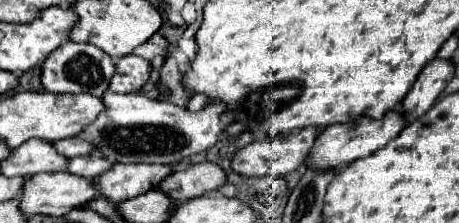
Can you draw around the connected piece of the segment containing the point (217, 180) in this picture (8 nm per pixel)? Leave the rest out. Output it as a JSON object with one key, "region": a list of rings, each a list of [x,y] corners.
{"region":[[[196,163],[188,165],[184,171],[174,171],[168,179],[162,181],[160,191],[170,195],[176,201],[194,199],[212,191],[218,191],[226,183],[226,173],[216,163]]]}

